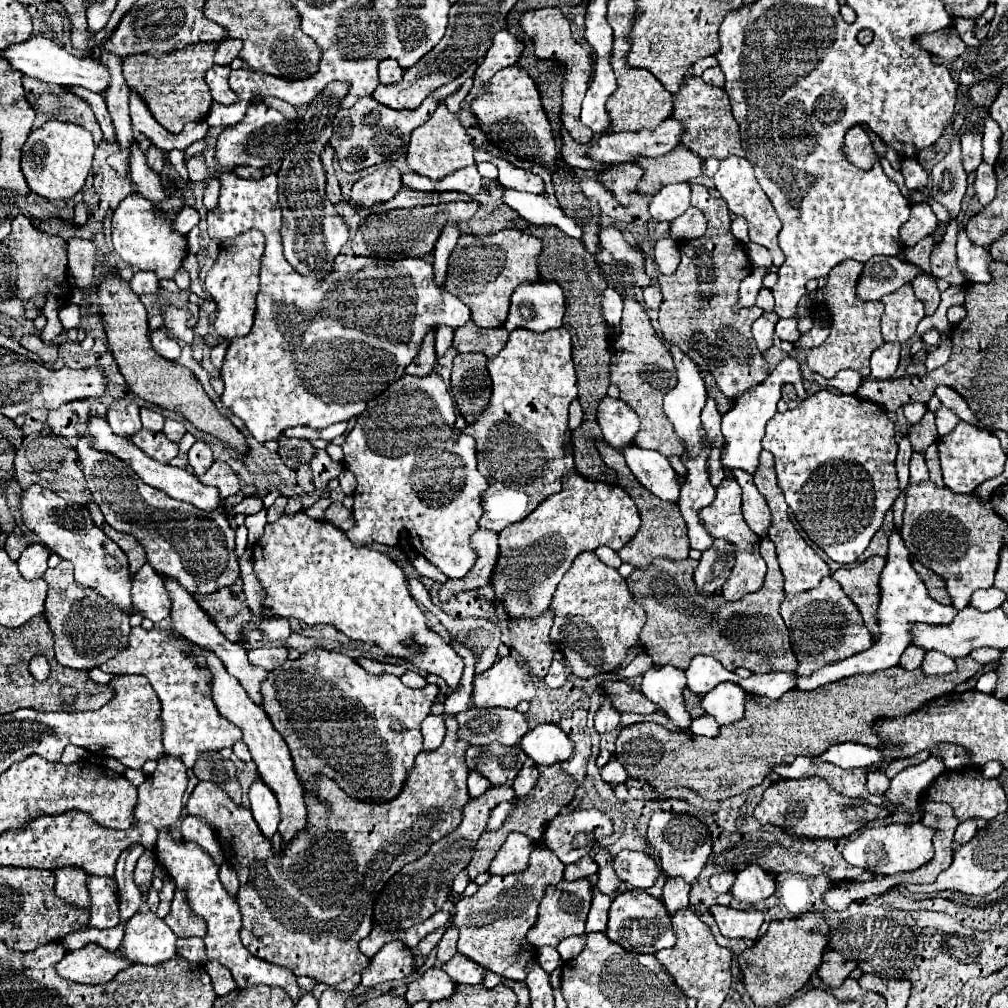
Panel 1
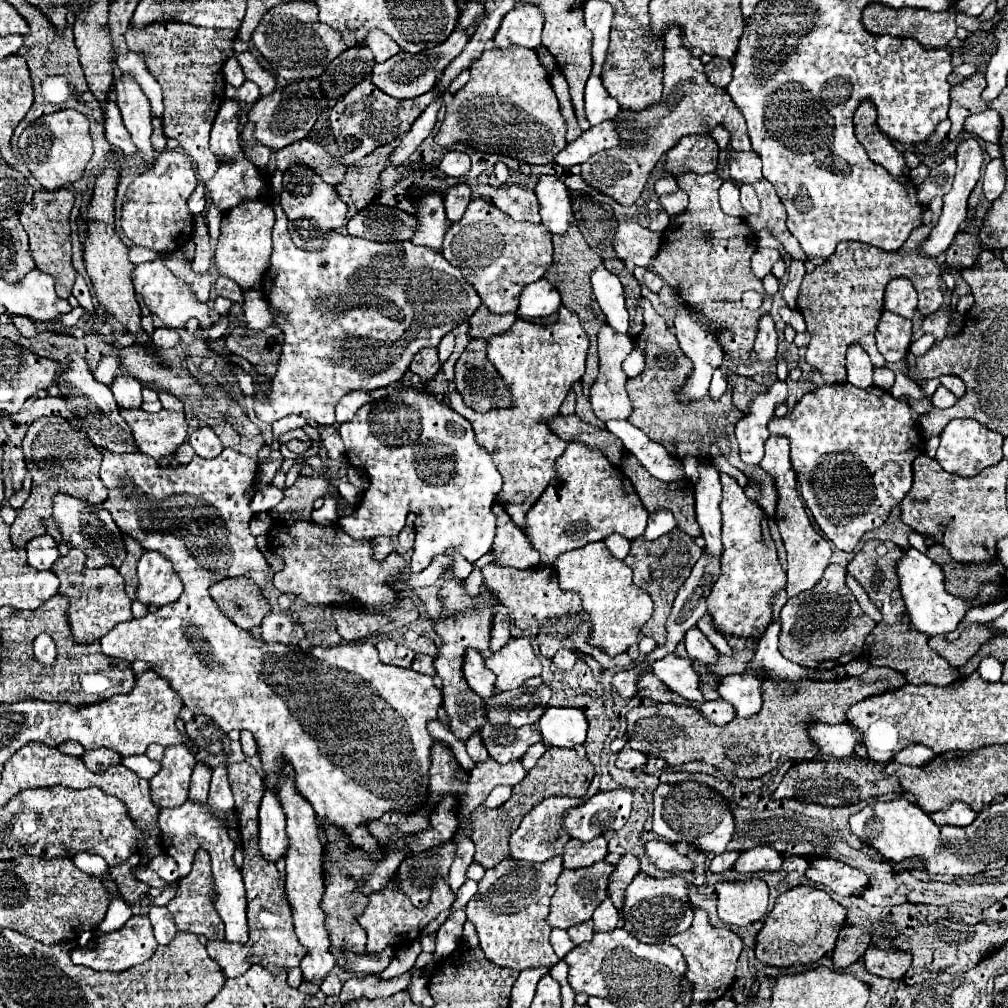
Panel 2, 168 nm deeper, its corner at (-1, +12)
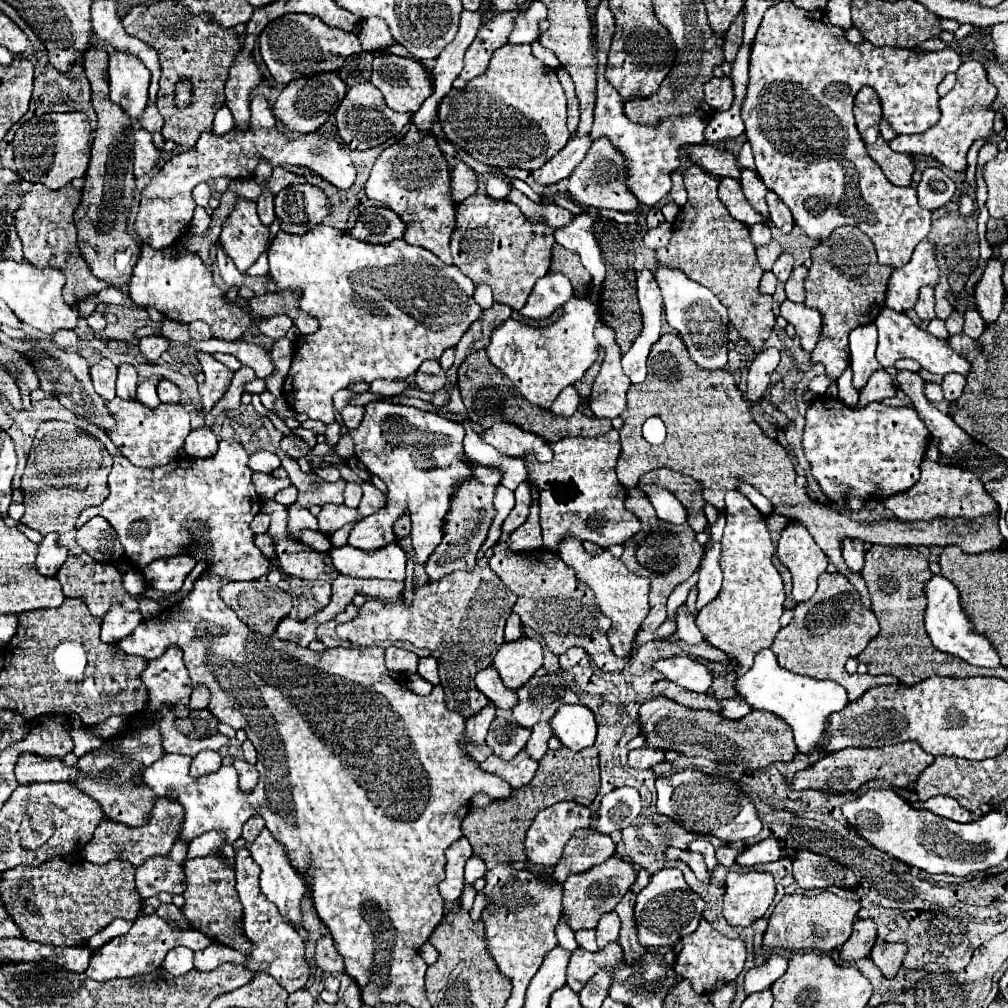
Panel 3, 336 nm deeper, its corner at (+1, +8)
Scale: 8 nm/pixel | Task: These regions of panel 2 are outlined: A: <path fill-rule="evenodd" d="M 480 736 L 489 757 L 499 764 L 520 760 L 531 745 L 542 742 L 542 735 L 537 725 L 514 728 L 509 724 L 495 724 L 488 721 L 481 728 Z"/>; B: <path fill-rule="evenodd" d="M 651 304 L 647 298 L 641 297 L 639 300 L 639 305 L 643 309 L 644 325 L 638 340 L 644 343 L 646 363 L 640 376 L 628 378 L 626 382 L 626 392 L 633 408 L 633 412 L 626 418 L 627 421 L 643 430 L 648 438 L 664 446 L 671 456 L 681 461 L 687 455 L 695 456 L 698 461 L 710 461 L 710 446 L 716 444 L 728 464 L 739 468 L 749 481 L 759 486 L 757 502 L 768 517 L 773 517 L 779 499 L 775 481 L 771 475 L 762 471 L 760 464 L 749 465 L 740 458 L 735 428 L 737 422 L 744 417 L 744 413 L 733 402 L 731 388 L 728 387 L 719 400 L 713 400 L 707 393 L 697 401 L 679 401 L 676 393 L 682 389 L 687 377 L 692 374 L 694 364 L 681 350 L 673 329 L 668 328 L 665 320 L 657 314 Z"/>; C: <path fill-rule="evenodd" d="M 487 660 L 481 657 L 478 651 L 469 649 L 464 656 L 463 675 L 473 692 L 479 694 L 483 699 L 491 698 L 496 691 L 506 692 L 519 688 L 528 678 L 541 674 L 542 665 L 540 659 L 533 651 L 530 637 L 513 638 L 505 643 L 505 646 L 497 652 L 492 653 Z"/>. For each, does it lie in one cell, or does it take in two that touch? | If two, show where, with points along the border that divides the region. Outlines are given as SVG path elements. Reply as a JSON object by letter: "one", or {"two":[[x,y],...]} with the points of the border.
{"A":"one","B":"one","C":{"two":[[486,660],[484,662],[485,665],[494,673],[494,686],[496,690]]}}

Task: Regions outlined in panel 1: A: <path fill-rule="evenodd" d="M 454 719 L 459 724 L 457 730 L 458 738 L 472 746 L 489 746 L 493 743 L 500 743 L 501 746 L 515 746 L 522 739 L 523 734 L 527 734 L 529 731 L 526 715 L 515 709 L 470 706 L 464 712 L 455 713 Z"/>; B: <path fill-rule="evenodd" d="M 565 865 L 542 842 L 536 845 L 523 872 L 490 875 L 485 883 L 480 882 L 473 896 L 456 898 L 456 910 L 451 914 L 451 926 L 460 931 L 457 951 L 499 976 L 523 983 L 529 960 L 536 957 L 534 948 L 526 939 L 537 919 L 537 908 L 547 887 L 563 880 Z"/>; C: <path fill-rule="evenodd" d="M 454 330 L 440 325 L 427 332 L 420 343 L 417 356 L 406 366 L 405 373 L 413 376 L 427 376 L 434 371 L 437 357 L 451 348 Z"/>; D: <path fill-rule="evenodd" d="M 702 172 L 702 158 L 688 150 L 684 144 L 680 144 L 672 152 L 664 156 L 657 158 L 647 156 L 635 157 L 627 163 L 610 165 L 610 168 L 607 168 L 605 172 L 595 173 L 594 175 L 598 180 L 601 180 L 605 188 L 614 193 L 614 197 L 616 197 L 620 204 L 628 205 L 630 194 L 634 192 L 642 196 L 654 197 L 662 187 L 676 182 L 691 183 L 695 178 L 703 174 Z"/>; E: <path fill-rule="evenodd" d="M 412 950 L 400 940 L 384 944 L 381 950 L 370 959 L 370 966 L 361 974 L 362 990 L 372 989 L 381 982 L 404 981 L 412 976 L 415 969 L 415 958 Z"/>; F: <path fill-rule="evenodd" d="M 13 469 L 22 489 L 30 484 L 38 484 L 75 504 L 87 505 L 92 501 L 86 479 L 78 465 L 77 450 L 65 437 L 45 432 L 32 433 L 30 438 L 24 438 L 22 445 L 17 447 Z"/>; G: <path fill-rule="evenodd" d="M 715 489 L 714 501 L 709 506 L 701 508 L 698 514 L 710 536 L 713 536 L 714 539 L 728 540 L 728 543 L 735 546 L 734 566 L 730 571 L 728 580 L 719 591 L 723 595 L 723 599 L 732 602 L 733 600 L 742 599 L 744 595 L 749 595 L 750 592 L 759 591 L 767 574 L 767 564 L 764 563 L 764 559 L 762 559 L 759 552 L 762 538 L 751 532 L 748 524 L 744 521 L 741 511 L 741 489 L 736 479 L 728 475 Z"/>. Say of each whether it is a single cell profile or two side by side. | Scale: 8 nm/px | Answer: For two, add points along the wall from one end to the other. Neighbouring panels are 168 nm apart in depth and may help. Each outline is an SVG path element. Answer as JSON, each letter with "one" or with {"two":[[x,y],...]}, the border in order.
{"A":"one","B":"one","C":{"two":[[435,329],[434,351],[437,356]]},"D":{"two":[[628,162],[636,164],[642,170],[642,175],[637,181],[635,191]]},"E":"one","F":"one","G":"one"}

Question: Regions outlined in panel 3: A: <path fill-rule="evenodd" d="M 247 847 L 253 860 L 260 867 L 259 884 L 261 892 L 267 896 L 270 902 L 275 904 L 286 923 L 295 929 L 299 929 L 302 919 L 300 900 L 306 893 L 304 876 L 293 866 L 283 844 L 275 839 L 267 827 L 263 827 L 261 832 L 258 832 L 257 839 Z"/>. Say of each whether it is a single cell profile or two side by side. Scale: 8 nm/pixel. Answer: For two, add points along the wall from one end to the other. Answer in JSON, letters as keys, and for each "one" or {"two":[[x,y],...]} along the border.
{"A":"one"}

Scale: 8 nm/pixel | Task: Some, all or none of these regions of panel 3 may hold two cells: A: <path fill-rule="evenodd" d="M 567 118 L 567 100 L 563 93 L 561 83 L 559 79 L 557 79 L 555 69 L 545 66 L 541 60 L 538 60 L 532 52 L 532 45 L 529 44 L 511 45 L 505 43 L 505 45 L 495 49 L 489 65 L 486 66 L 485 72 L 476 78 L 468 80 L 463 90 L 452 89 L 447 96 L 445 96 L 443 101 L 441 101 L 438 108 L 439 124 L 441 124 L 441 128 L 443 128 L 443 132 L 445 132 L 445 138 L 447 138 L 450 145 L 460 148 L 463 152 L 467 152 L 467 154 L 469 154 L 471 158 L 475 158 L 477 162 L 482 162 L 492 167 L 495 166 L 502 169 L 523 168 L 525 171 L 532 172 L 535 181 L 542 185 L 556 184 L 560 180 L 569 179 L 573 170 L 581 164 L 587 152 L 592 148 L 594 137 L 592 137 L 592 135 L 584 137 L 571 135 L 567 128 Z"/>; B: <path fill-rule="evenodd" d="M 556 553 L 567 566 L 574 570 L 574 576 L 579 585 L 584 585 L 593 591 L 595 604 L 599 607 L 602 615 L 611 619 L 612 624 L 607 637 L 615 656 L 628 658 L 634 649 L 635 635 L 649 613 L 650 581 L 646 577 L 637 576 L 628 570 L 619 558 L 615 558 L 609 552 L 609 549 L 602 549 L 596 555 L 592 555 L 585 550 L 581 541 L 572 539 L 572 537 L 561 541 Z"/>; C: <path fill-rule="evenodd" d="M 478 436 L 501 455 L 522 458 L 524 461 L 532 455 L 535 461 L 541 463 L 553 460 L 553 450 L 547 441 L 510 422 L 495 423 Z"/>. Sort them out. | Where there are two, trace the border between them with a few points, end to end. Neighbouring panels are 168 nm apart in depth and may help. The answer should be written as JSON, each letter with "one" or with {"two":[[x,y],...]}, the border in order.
{"A":{"two":[[572,135],[551,159],[532,172]]},"B":"one","C":"one"}

